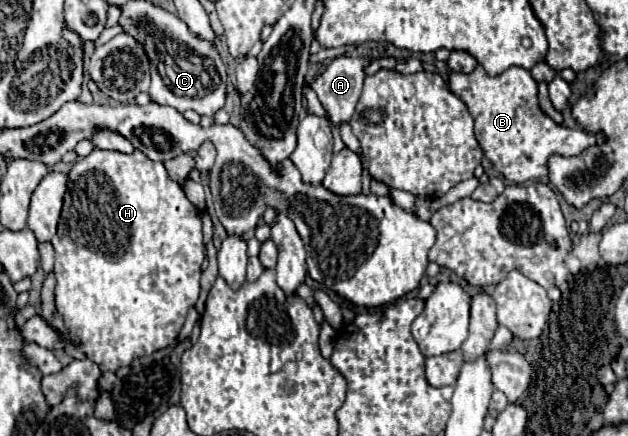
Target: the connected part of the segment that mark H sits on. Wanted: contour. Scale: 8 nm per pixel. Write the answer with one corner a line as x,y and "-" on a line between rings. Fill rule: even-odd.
93,149
91,155
79,159
71,173
67,183
67,193
63,201
63,213
59,219
57,235
53,237
55,247
55,307
63,315
63,321
69,329
69,337
79,341
79,347
91,361
95,361
101,371
117,371
123,365
129,365
137,357
151,355
157,349
167,347
181,331
189,307
199,299
199,279
201,279
201,263
205,261
205,243
203,243
203,231
201,231
201,215
197,207
185,197
183,187
169,177
163,163
153,163
149,157
145,157
141,151
135,151
133,155
125,155
119,151
103,151

